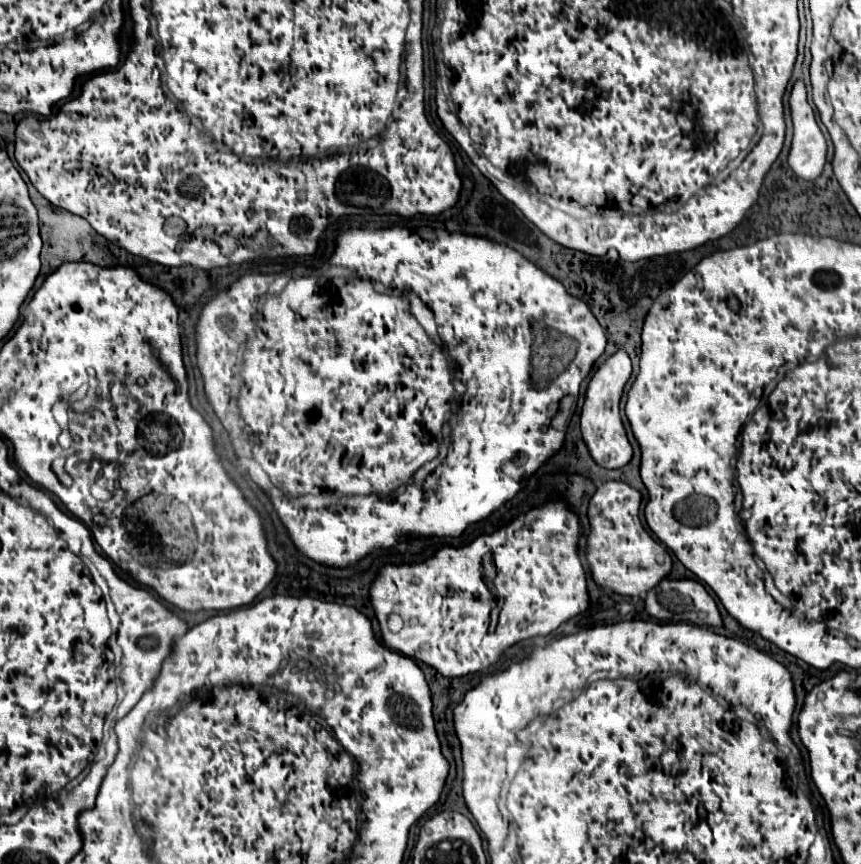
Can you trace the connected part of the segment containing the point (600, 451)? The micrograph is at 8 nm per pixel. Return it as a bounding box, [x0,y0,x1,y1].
[581,351,633,469]

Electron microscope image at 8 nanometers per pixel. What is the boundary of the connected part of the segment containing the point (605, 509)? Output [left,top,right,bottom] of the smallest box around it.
[587,481,673,597]

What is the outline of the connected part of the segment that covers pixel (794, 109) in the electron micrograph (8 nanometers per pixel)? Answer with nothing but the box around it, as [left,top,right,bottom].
[789,79,827,181]

